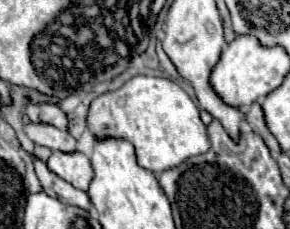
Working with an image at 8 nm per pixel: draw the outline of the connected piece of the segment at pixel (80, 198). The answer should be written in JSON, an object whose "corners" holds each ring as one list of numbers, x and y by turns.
{"corners":[[32,155,32,161,34,161,34,167,36,167,36,175,44,187,44,191,66,203,66,205,76,205,76,207,82,207,82,209,90,209,90,199,84,191,80,189,74,189,70,183,66,183,64,179,60,179,56,173,52,173,48,167,46,167,46,161,38,159,36,155]]}

